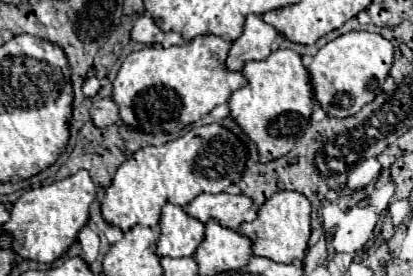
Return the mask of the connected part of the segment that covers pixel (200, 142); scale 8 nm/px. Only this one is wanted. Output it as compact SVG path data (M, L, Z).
M221 125L193 127L183 137L161 147L141 147L119 165L111 185L105 189L101 215L123 233L135 225L155 229L161 207L167 201L185 207L201 193L221 193L225 187L237 183L245 167L245 157L243 143Z

